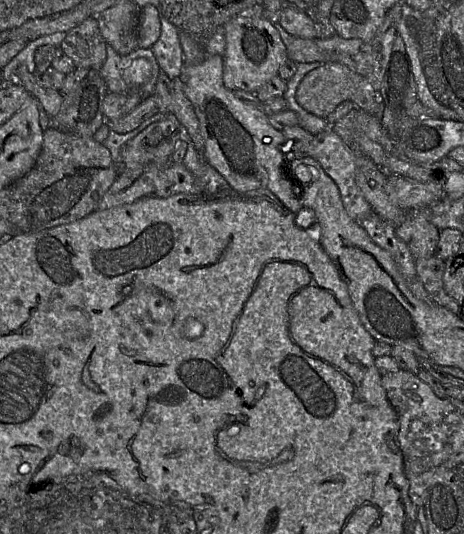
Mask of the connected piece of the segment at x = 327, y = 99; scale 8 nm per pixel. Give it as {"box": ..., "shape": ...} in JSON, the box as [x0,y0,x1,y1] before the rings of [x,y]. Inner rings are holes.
{"box":[296,62,384,119],"shape":[[[339,62],[322,63],[308,72],[298,85],[296,100],[306,112],[323,119],[326,119],[344,101],[351,101],[355,107],[379,117],[382,117],[384,111],[384,104],[379,94],[371,88],[368,80]]]}

